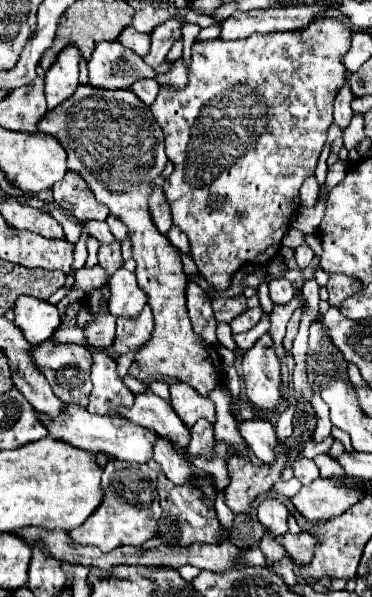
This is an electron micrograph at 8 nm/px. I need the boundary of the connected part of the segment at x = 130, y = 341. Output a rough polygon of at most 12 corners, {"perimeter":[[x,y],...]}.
{"perimeter":[[147,306],[135,320],[117,318],[107,356],[139,350],[153,330]]}

